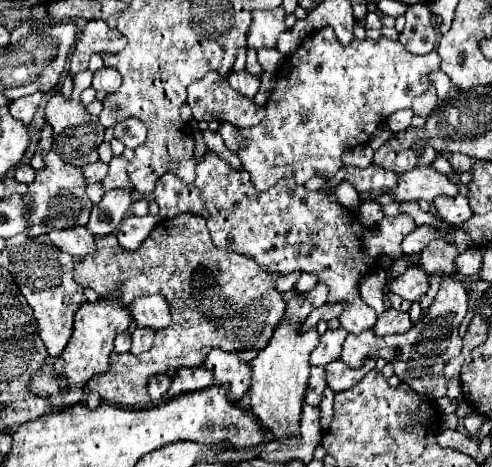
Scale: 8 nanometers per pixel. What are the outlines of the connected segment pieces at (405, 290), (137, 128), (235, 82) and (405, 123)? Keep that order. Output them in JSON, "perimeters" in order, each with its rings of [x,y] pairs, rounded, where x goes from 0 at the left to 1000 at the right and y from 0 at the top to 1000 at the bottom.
{"perimeters":[[[[841,572],[821,580],[801,602],[793,602],[789,619],[825,645],[850,645],[874,619],[874,606],[870,606],[870,589],[858,576]]],[[[252,255],[232,272],[232,293],[244,298],[256,315],[276,319],[297,298],[297,268],[285,255]]],[[[500,148],[484,152],[484,156],[472,156],[463,165],[463,178],[467,178],[472,191],[480,191],[492,203],[500,203],[504,212],[516,212],[516,203],[528,191],[528,169],[520,161],[508,161]]],[[[817,233],[817,238],[805,238],[789,251],[789,272],[809,285],[809,281],[821,281],[833,272],[833,259],[837,259],[837,246],[841,238],[837,233]]]]}

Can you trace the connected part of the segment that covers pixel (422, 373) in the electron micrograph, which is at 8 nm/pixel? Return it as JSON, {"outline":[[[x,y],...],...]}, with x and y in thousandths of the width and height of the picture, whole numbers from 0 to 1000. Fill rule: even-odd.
{"outline":[[[902,593],[894,623],[874,653],[870,679],[858,679],[837,704],[821,717],[793,717],[793,722],[768,722],[756,704],[736,709],[728,717],[711,713],[695,739],[691,773],[699,773],[707,786],[728,790],[736,782],[740,764],[764,764],[764,769],[789,769],[801,786],[813,816],[829,820],[846,842],[870,850],[870,854],[894,854],[907,846],[907,807],[898,799],[911,769],[935,760],[939,752],[939,726],[931,717],[935,692],[951,666],[951,623],[939,602],[923,593]]]}

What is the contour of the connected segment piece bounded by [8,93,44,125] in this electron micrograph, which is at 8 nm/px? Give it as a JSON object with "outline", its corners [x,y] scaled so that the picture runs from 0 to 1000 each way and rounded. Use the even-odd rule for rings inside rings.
{"outline":[[[69,199],[69,203],[41,208],[41,212],[24,216],[24,221],[20,221],[20,229],[16,229],[16,233],[20,233],[20,242],[24,242],[24,251],[28,251],[28,255],[37,255],[37,259],[45,259],[49,268],[57,268],[57,263],[65,259],[69,242],[73,242],[73,229],[77,229],[77,221],[81,221],[85,203],[89,203],[89,199]]]}

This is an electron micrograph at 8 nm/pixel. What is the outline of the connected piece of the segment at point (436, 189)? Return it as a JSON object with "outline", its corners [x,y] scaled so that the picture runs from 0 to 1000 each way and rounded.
{"outline":[[[841,358],[837,366],[809,375],[809,396],[801,409],[789,409],[805,430],[882,430],[890,418],[931,418],[931,396],[923,396],[907,375],[890,370],[878,358]]]}

